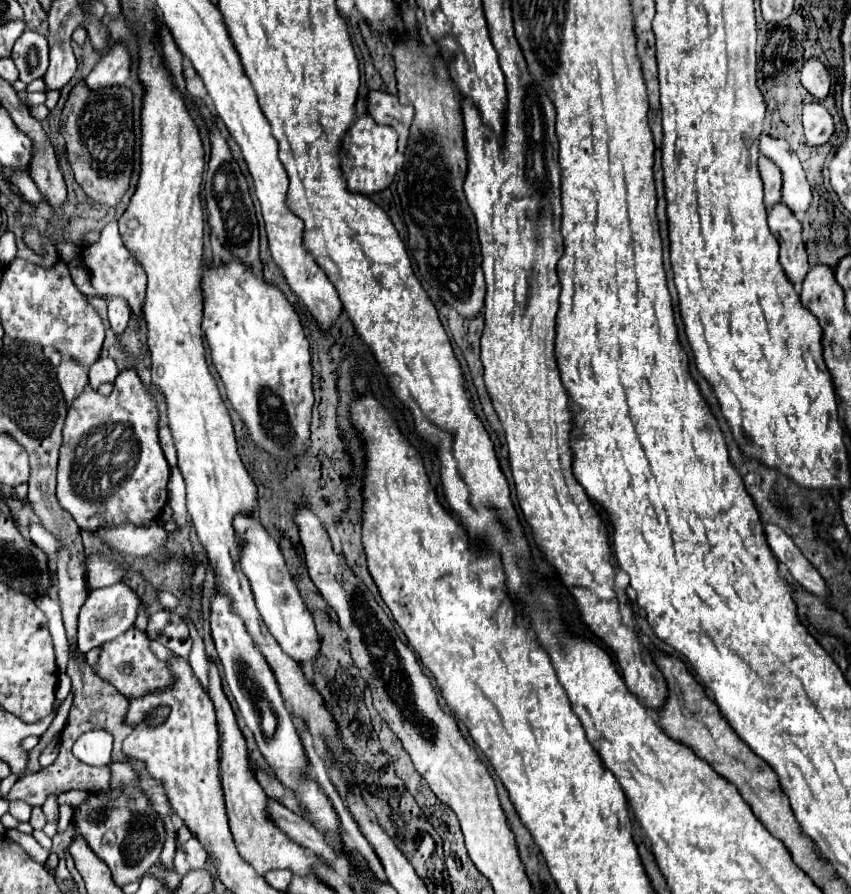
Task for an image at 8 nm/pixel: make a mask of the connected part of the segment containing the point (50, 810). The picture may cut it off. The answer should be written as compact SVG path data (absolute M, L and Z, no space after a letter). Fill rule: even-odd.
M49 796L47 800L45 800L45 804L43 804L43 812L45 812L45 816L47 816L47 822L51 822L51 820L57 820L57 816L59 816L59 804L57 804L57 796Z

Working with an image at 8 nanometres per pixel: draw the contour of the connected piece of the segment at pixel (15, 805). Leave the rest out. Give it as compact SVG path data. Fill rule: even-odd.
M11 802L9 804L9 814L13 818L17 818L19 822L29 822L29 814L31 814L31 806L23 804L23 802Z

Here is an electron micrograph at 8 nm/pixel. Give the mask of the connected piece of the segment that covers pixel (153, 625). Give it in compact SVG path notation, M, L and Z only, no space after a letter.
M161 610L161 612L155 612L149 616L147 636L149 636L149 640L161 642L177 656L187 658L191 652L193 642L189 636L187 622L173 610Z

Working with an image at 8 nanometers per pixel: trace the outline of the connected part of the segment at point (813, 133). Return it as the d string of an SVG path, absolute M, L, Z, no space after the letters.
M811 100L803 106L803 128L805 128L807 142L811 146L821 146L833 134L833 118L821 106L821 102Z

